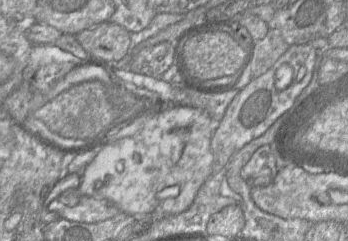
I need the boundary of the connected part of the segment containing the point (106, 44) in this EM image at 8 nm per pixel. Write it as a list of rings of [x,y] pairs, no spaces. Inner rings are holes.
[[[111,21],[85,29],[75,37],[91,56],[119,61],[129,53],[130,32]]]

